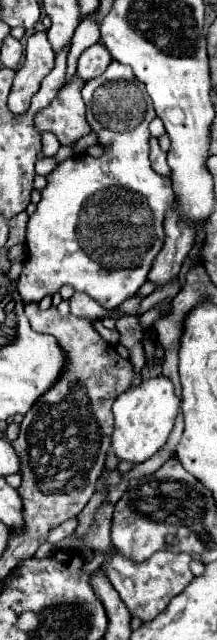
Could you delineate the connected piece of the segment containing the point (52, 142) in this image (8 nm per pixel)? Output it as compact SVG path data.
M42 132L40 134L42 136L42 153L45 157L52 157L56 152L58 152L58 148L60 148L60 142L58 142L58 138L54 136L54 134L50 134L50 132Z

